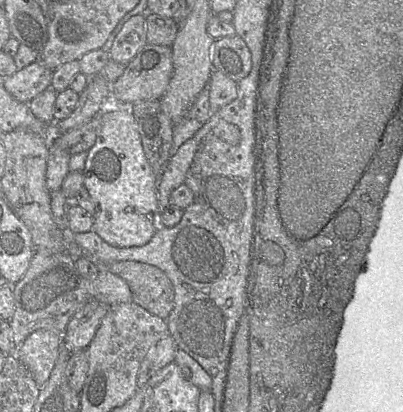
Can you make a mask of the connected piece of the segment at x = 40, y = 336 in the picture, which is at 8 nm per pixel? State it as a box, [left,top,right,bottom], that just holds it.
[16,329,62,388]

